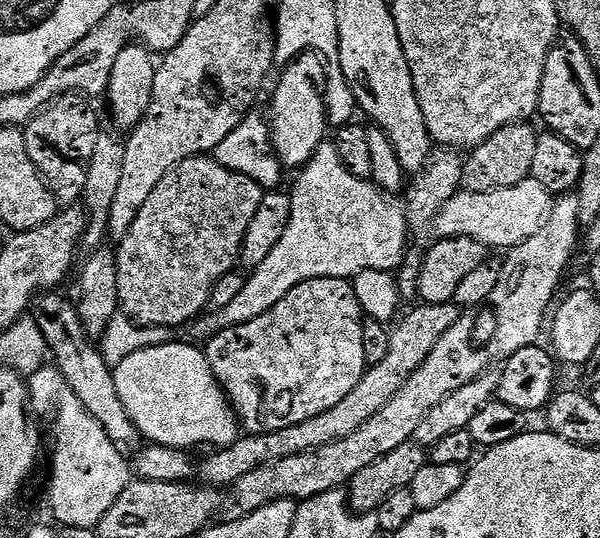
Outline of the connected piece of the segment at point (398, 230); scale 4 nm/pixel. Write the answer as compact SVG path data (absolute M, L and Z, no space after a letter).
M335 144L320 145L307 165L299 170L298 176L300 178L297 179L296 186L290 189L292 199L290 223L286 223L286 231L282 231L278 247L274 247L274 251L266 255L266 260L258 268L251 270L242 291L238 291L238 296L228 306L222 307L212 315L216 317L205 316L195 322L194 328L198 336L207 338L209 335L219 333L221 329L228 329L231 325L241 325L250 323L250 319L258 319L258 315L270 311L270 307L278 304L295 285L300 285L304 281L323 277L353 279L360 272L371 269L392 273L404 265L406 261L404 252L408 249L408 237L410 238L405 210L392 202L395 200L381 193L371 180L363 181L350 175L342 159L338 159Z

